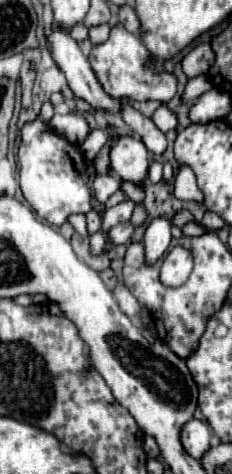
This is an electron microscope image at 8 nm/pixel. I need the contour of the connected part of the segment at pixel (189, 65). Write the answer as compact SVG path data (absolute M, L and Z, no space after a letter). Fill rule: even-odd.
M200 43L198 47L194 47L184 59L182 59L182 69L186 73L188 79L192 77L198 77L202 73L206 73L210 67L212 67L212 61L214 61L214 51L208 43Z

